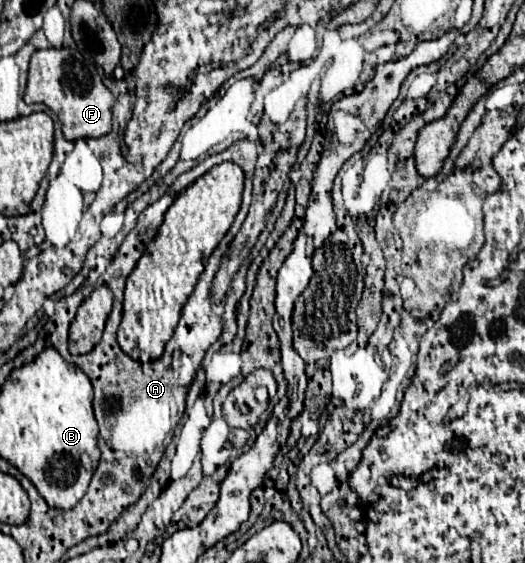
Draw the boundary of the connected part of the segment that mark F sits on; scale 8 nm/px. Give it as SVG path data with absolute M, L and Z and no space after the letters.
M62 47L62 49L36 51L30 59L30 75L24 101L48 105L58 115L62 133L70 141L102 137L112 129L114 97L104 87L96 65L86 61L84 55L76 49Z

